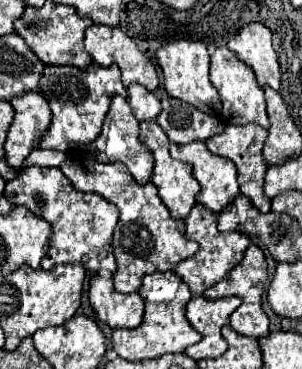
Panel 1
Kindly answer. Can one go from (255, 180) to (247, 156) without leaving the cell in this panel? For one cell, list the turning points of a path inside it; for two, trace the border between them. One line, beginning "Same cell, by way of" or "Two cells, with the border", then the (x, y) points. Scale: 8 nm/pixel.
Same cell, by way of (259, 170)

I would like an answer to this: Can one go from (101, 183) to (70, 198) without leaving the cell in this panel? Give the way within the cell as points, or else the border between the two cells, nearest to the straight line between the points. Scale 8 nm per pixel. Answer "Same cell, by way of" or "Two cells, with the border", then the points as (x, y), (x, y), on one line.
Two cells, with the border (59, 167), (76, 189), (99, 193), (106, 201), (113, 203), (118, 208), (119, 219), (112, 239), (113, 252), (118, 264)

